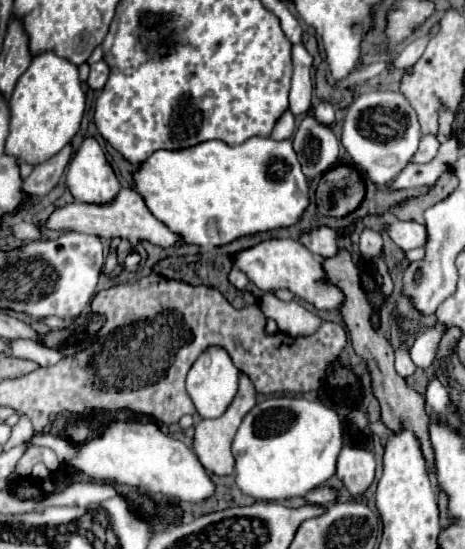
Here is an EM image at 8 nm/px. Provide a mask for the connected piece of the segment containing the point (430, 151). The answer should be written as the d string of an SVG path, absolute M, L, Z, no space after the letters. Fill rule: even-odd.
M423 136L421 146L413 156L413 162L431 162L437 156L439 150L439 140L435 136Z

